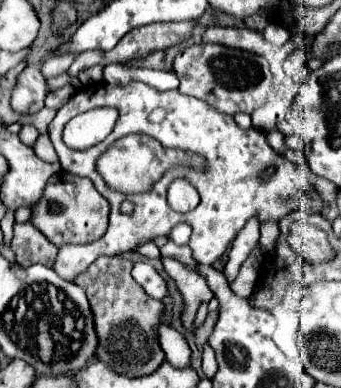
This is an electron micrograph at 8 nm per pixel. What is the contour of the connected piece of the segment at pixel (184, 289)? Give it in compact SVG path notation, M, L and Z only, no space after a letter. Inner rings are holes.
M162 257L162 263L164 263L164 271L176 281L176 287L184 301L184 311L180 315L180 321L188 331L194 333L196 313L202 303L208 303L214 297L214 293L198 271L186 267L184 263L180 263L172 257Z

